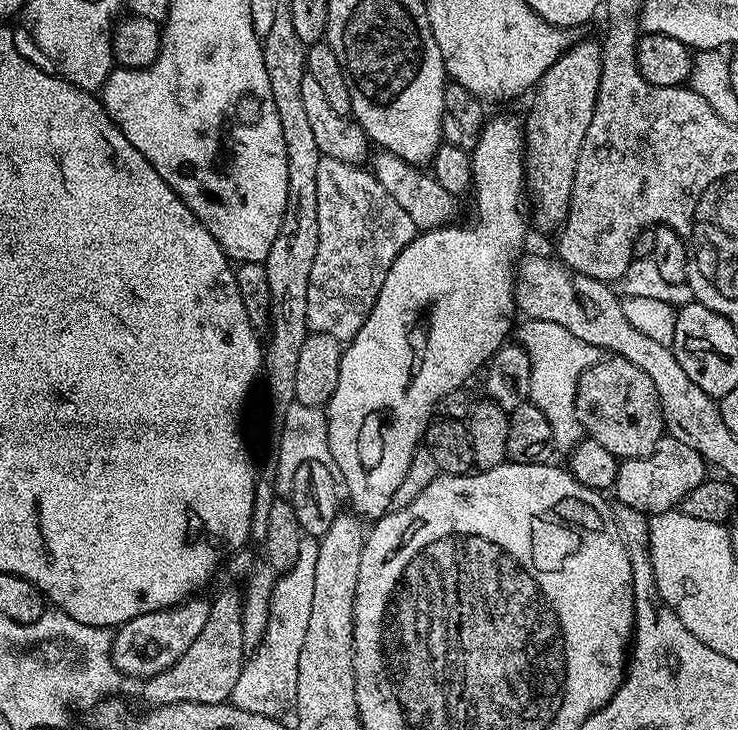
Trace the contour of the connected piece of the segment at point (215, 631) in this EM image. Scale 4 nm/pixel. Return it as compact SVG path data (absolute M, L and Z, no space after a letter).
M239 587L224 588L216 597L211 597L210 614L206 618L206 626L202 626L202 634L190 642L190 650L174 662L162 674L149 676L143 681L145 705L159 706L174 702L206 702L207 704L223 704L231 701L232 691L238 683L246 661L246 649L243 644L242 612L244 598Z

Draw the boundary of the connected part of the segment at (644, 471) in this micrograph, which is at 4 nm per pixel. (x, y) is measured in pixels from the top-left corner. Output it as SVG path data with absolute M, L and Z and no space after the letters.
M666 434L646 458L621 463L614 489L614 495L617 496L615 499L654 517L673 511L680 501L686 498L686 494L690 494L706 479L709 472L709 465L702 458L702 454L698 454L698 450L693 450L692 447L686 446L686 442L678 442L678 438Z

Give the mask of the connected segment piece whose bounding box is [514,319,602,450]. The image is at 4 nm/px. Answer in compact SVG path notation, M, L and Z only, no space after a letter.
M525 319L523 323L521 328L519 325L515 329L514 336L530 358L528 400L538 406L542 414L546 414L546 422L550 422L550 430L554 434L555 447L575 449L585 439L584 428L578 422L576 413L578 378L602 358L601 349L582 342L582 338L574 338L574 334L570 334L566 326L558 326L558 322Z

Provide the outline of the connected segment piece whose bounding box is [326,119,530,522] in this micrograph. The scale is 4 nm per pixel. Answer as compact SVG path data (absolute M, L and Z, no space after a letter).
M489 119L485 123L484 129L480 131L480 135L475 137L473 144L476 145L471 145L470 148L472 158L472 190L470 196L471 199L476 199L476 217L465 228L456 228L455 223L450 223L445 224L442 228L429 228L421 231L408 243L406 250L402 250L402 254L398 254L398 258L394 258L394 266L390 266L390 274L386 274L386 282L382 282L382 290L378 290L378 298L374 302L362 330L358 330L358 334L354 339L347 341L342 354L340 369L338 370L338 386L326 405L330 451L333 454L334 462L337 463L336 472L344 474L344 482L342 478L343 487L345 484L352 491L351 511L361 518L369 516L369 521L372 522L379 520L385 512L392 508L394 490L398 490L402 477L406 475L406 470L410 466L410 458L416 453L423 434L428 429L428 425L437 411L440 399L446 394L450 394L450 390L465 387L469 383L467 380L476 371L477 375L485 367L486 361L506 343L514 328L512 315L515 317L518 312L516 306L516 265L522 252L520 247L524 244L524 235L527 234L528 228L530 229L525 213L524 216L520 213L523 208L524 211L526 208L524 197L526 192L524 187L524 129L521 121L519 119Z

